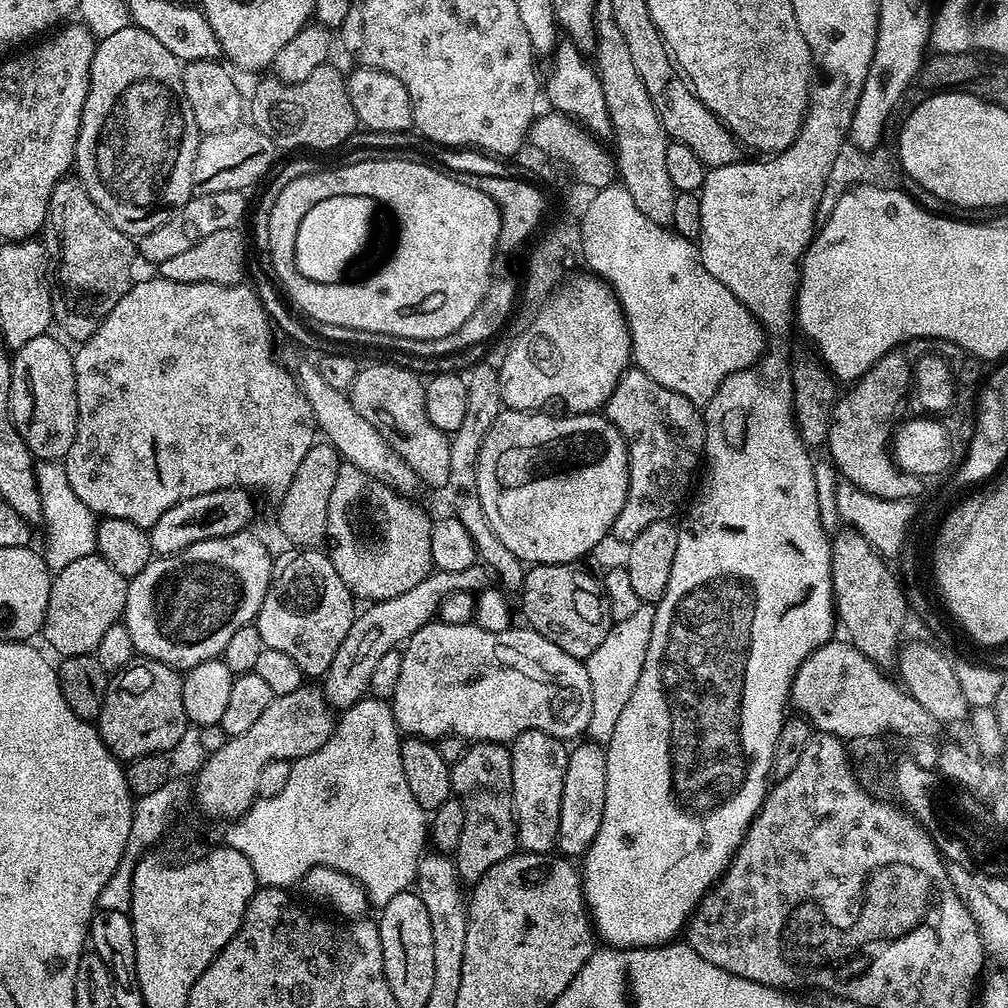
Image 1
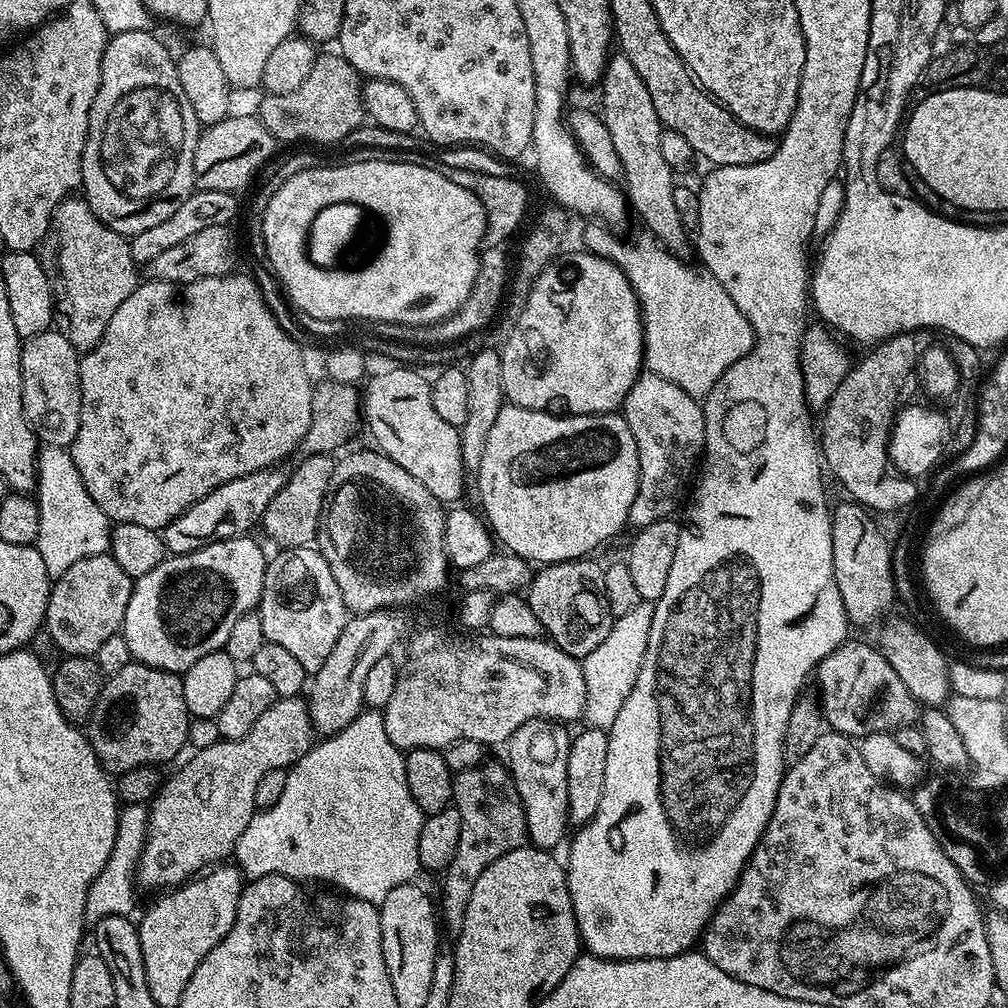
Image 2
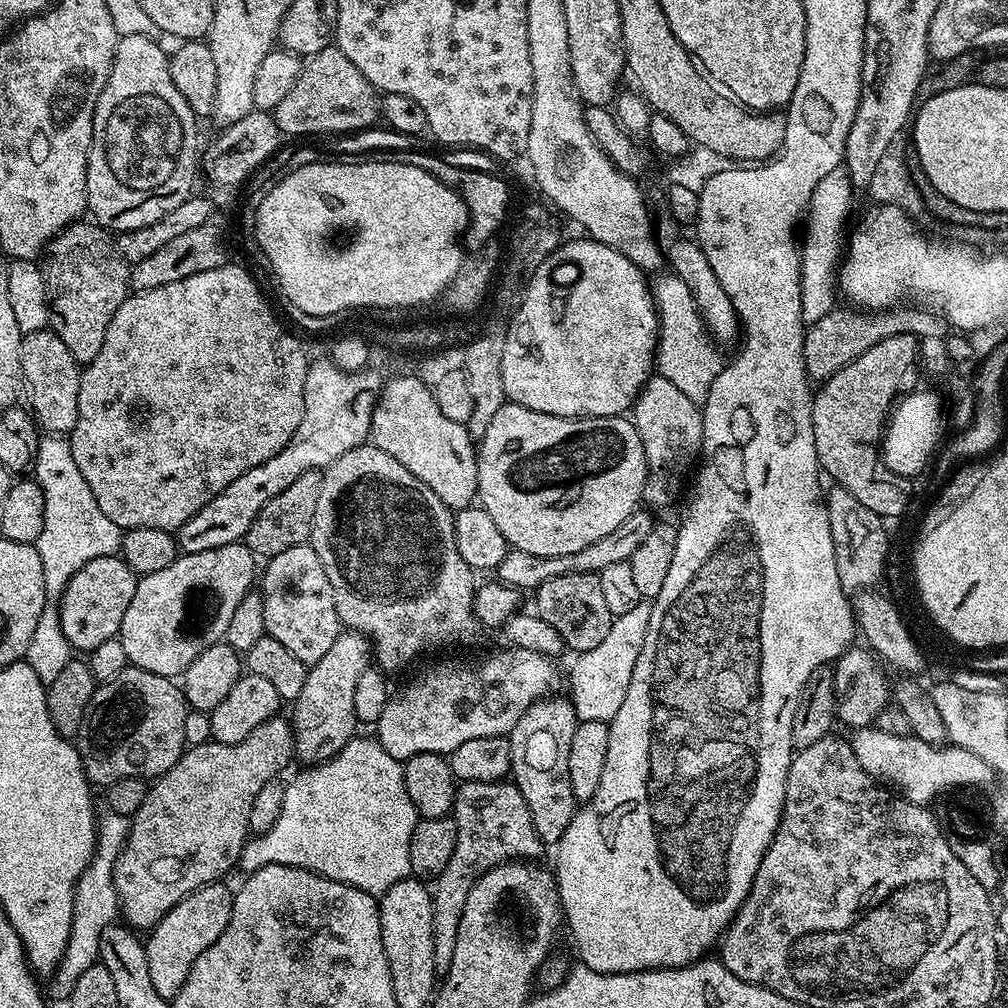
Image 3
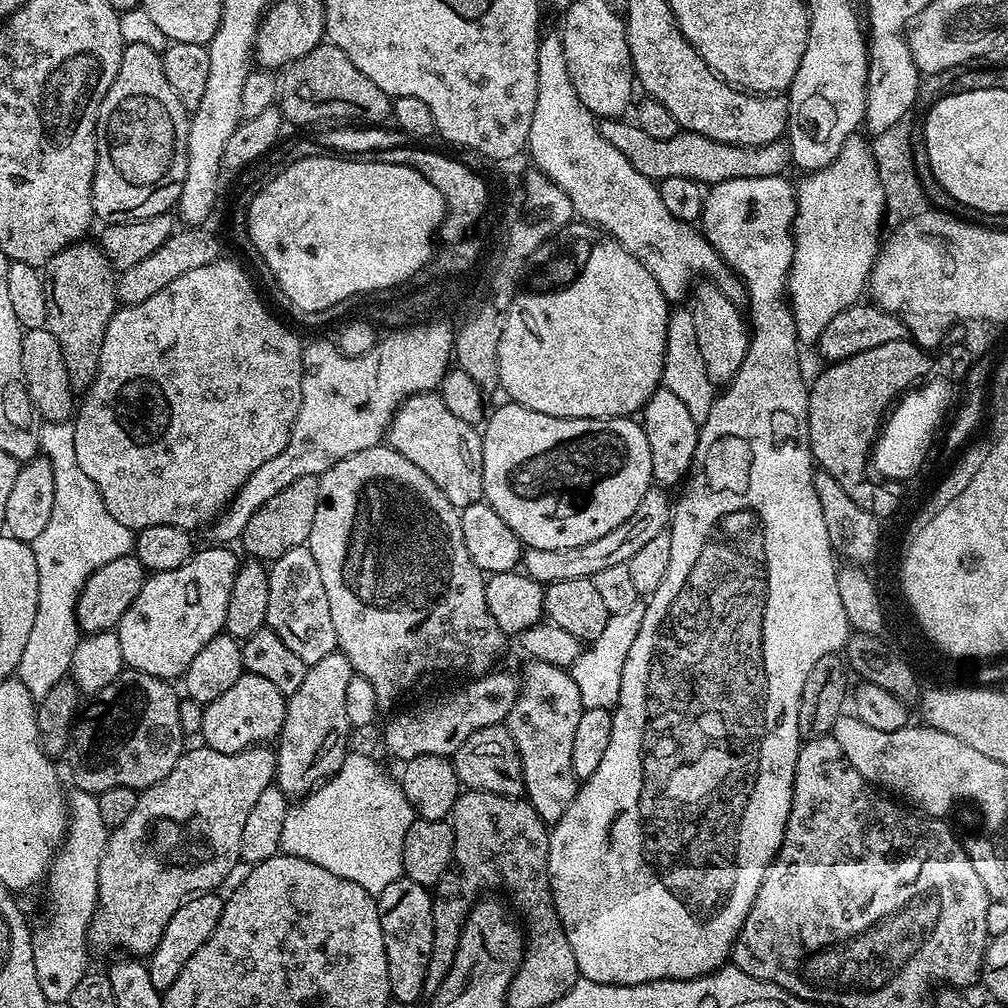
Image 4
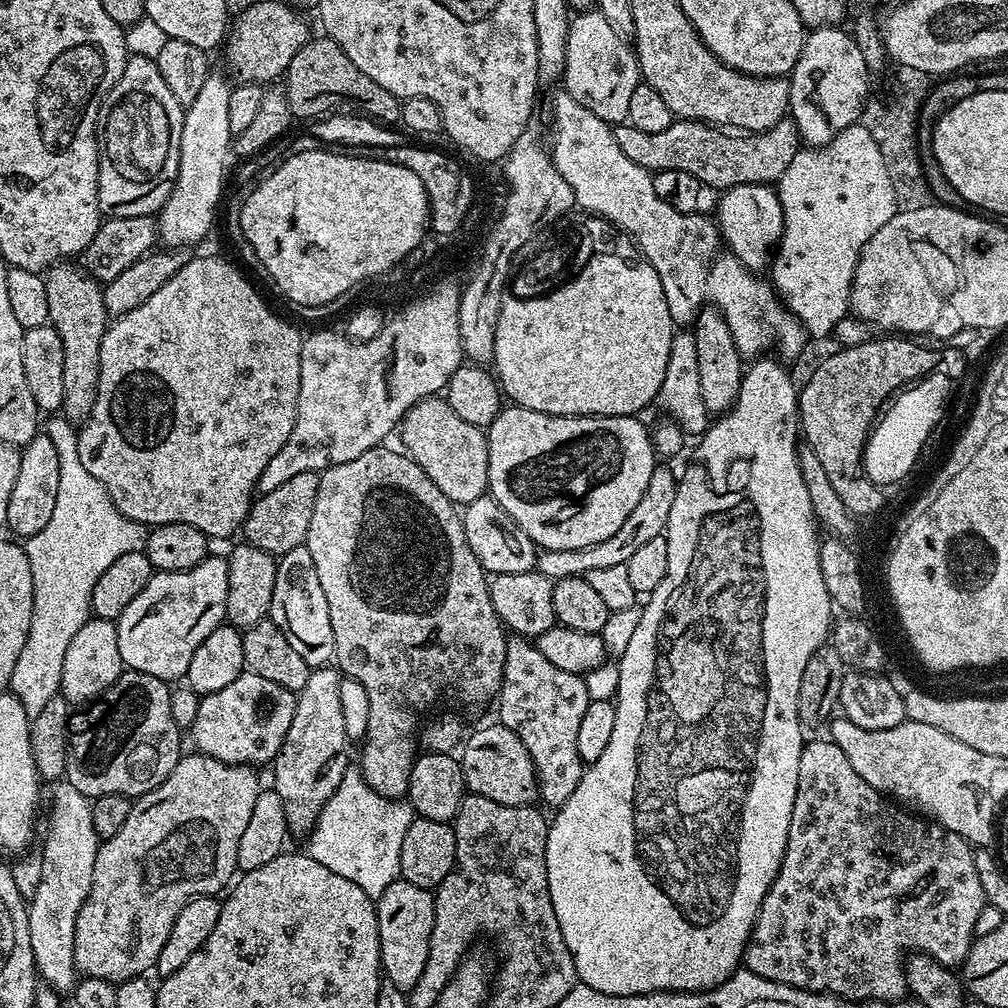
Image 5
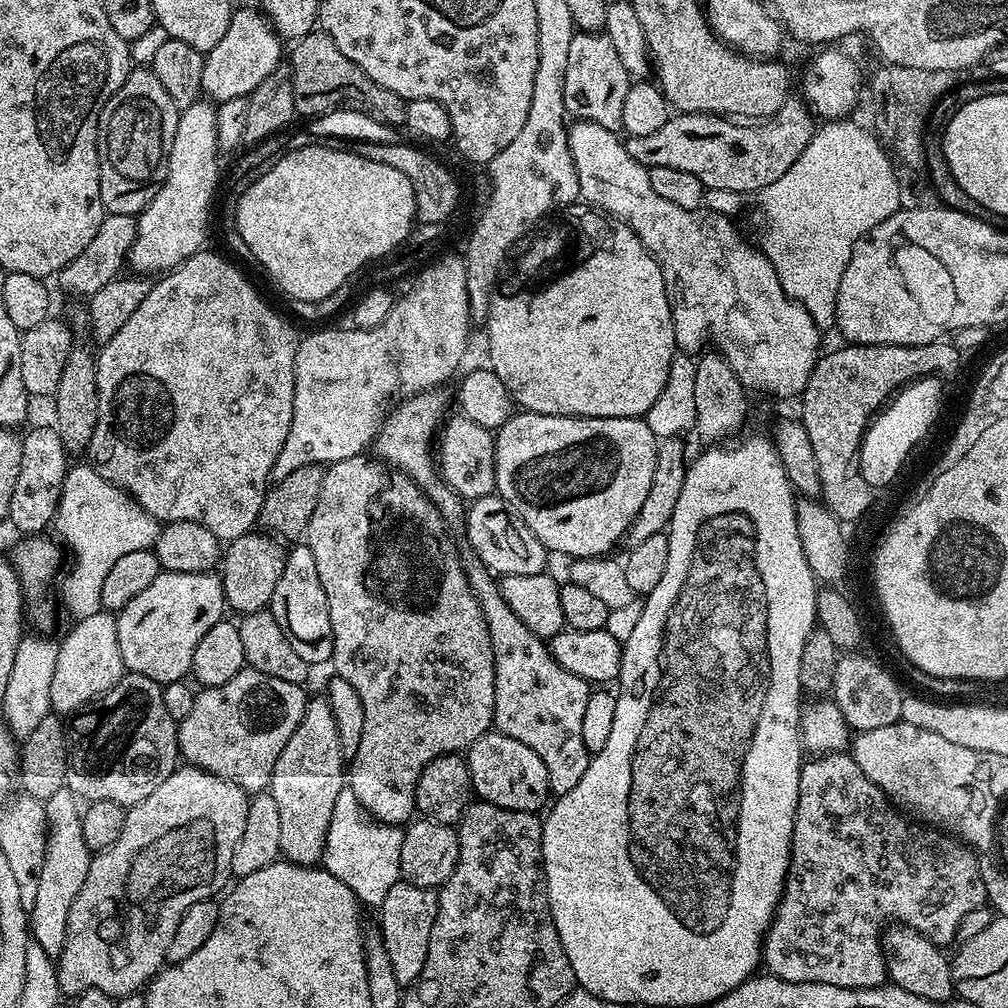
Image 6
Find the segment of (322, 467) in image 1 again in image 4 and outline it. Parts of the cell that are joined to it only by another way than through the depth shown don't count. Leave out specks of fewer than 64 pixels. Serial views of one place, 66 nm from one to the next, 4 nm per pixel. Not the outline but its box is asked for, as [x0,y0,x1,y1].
[239,476,319,562]

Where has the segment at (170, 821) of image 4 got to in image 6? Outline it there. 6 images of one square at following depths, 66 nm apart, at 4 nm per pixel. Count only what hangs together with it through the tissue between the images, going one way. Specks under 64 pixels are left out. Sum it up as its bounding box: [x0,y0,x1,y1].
[55,766,249,998]

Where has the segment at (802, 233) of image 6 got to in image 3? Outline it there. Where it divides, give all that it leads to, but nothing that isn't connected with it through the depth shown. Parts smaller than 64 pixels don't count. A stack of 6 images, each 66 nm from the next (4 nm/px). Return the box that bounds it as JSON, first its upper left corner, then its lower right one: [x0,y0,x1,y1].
[800,167,854,325]

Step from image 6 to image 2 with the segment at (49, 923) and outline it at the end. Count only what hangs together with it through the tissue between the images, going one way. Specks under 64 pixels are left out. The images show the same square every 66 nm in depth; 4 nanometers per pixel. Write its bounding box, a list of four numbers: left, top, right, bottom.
[85,804,148,922]

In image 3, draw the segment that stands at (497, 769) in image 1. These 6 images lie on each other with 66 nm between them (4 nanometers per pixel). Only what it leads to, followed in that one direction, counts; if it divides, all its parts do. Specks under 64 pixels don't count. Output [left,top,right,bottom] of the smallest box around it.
[431,779,546,973]

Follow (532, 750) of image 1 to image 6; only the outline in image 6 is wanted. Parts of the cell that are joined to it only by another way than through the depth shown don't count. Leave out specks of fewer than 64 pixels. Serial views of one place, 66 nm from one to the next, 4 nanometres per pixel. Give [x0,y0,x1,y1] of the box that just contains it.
[466,562,590,796]

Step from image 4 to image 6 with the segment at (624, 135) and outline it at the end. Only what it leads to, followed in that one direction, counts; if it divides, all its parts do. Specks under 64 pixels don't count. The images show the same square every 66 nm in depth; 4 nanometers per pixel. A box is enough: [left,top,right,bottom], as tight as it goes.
[624,98,818,194]

